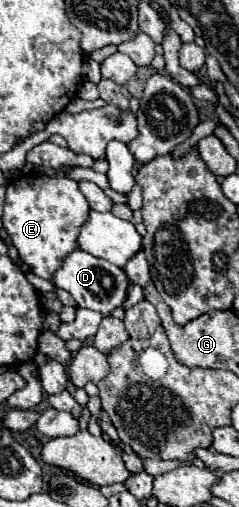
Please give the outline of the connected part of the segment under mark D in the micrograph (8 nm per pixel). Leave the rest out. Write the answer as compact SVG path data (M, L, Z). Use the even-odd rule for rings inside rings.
M75 249L73 253L67 255L63 267L55 273L53 285L69 291L73 295L73 299L77 301L77 307L87 307L101 315L111 315L111 311L121 307L121 303L125 301L129 279L125 275L125 271L119 269L117 265L113 265L105 259L93 257L81 249Z

